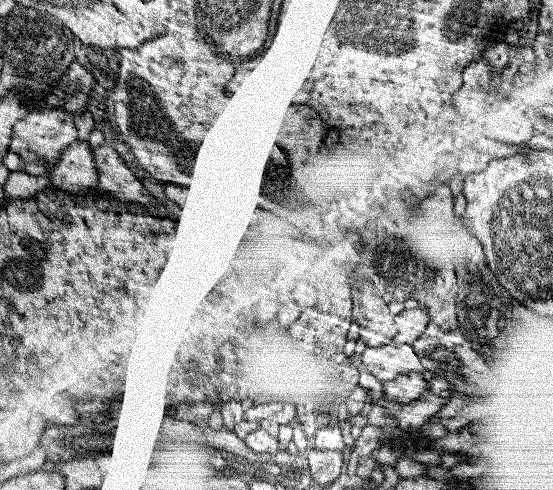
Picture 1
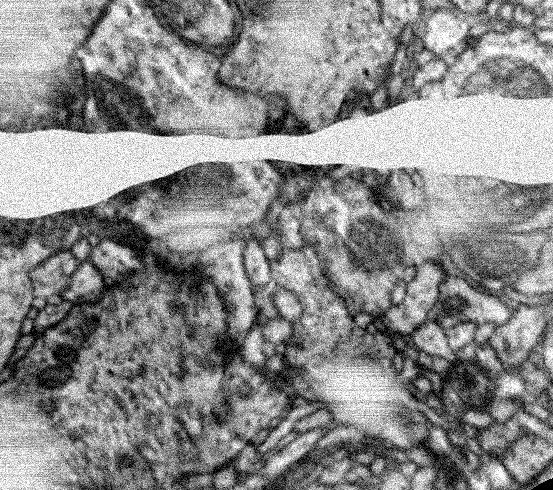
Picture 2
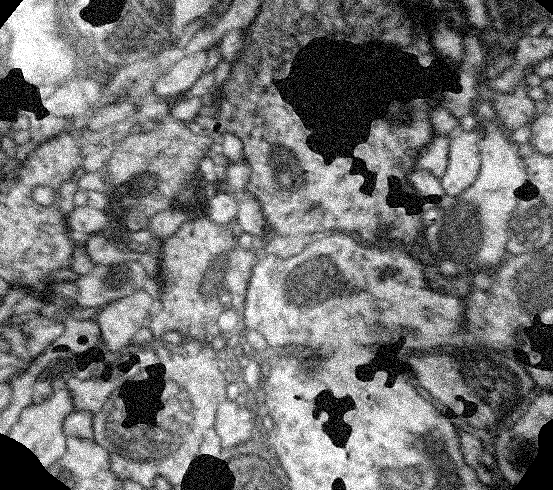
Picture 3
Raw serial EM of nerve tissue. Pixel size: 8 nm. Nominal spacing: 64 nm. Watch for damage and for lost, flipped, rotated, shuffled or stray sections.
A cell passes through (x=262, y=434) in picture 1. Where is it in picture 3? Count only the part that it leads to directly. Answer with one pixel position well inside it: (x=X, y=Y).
(x=186, y=71)

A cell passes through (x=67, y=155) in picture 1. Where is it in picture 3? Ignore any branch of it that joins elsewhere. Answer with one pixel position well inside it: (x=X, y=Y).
(x=432, y=158)

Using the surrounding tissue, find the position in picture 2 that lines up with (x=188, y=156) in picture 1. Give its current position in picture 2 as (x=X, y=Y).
(x=172, y=191)

